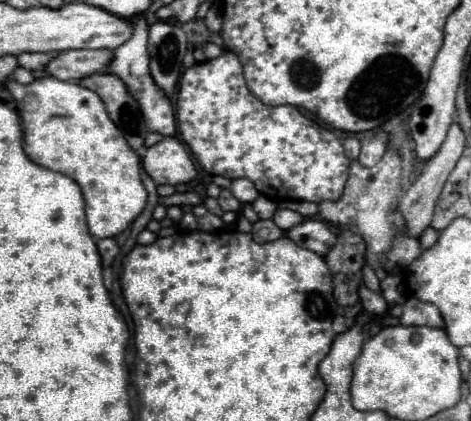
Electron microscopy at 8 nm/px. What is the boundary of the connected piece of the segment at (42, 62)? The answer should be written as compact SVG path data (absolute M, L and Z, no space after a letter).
M22 53L18 55L18 65L28 71L42 71L52 57L56 57L56 53Z

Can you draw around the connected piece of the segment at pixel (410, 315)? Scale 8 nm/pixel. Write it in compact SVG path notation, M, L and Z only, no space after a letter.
M410 297L404 303L404 313L400 317L402 325L428 325L428 327L444 327L442 315L432 303L424 303L416 297Z

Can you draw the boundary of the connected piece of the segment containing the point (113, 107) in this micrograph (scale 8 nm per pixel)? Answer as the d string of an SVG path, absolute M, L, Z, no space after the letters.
M92 73L80 79L80 85L100 95L110 119L124 131L124 137L134 151L144 147L144 137L148 129L146 129L140 105L118 75Z

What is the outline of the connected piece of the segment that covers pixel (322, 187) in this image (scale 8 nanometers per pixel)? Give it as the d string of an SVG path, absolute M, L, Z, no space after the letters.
M230 51L184 71L176 119L184 143L210 175L246 177L272 201L286 197L314 203L336 201L344 191L350 159L344 155L340 139L304 117L294 105L270 107L254 97L246 87L242 63Z

